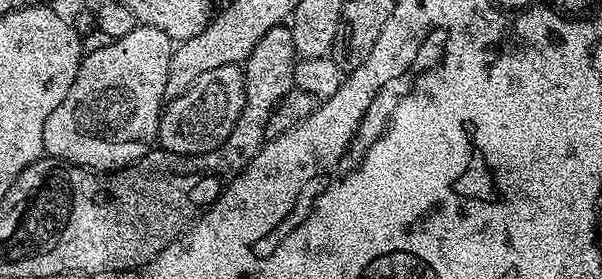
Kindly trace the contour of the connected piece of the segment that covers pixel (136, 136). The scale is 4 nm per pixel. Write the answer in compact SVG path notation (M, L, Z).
M137 24L130 35L122 35L104 44L108 45L100 45L93 53L83 54L78 75L74 75L74 83L70 83L70 91L66 91L66 99L50 111L50 119L46 119L42 131L44 153L49 158L89 171L124 169L152 152L158 141L160 118L166 108L164 92L174 48L166 31L142 24Z

